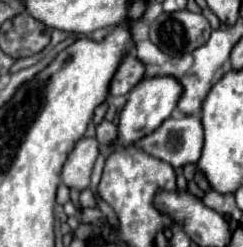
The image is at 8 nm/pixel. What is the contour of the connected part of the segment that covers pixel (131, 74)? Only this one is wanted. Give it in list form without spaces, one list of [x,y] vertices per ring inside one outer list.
[[[124,56],[110,82],[110,96],[128,94],[142,80],[142,74],[144,74],[142,62],[136,60],[134,56]]]

